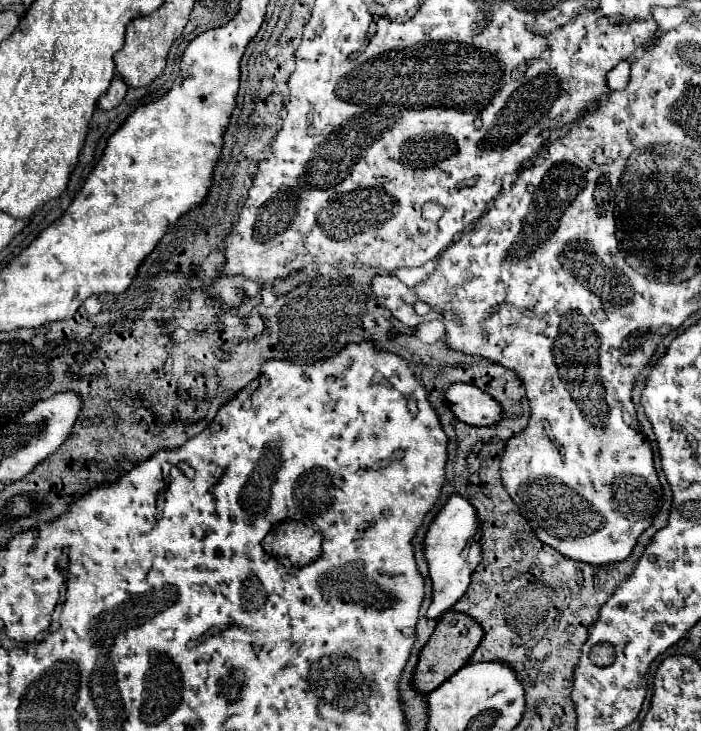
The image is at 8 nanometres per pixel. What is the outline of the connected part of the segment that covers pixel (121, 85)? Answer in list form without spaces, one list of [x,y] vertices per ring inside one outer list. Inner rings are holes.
[[[115,78],[115,80],[111,82],[109,90],[99,98],[97,108],[99,108],[99,110],[109,112],[109,110],[113,110],[115,106],[119,106],[119,102],[123,100],[123,96],[125,96],[125,94],[127,94],[127,86],[125,86],[125,82],[123,82],[121,78]]]

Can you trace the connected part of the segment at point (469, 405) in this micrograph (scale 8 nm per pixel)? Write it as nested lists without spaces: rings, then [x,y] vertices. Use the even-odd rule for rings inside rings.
[[[451,384],[445,392],[457,420],[471,426],[493,426],[501,420],[501,404],[491,396],[485,396],[477,386],[471,384]]]

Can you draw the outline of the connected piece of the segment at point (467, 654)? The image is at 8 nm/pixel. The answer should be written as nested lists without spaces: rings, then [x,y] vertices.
[[[457,610],[445,612],[437,620],[431,640],[421,650],[415,680],[413,680],[415,688],[423,694],[429,694],[431,690],[435,690],[439,684],[443,684],[447,678],[451,678],[459,668],[463,668],[471,660],[471,656],[477,650],[477,646],[481,644],[481,640],[483,640],[483,628],[477,624],[477,620],[473,620],[469,614],[461,614]]]

